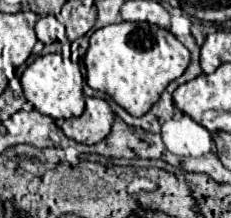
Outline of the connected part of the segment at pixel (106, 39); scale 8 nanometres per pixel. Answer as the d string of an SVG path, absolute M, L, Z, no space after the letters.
M112 23L92 33L84 57L86 81L92 89L110 95L132 117L142 117L160 99L170 81L178 79L190 63L190 51L166 29L150 23Z

